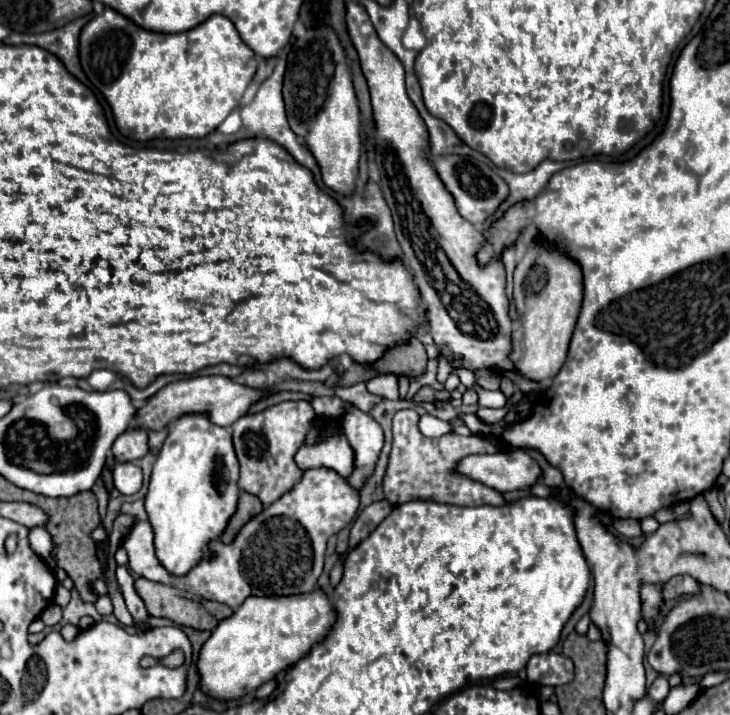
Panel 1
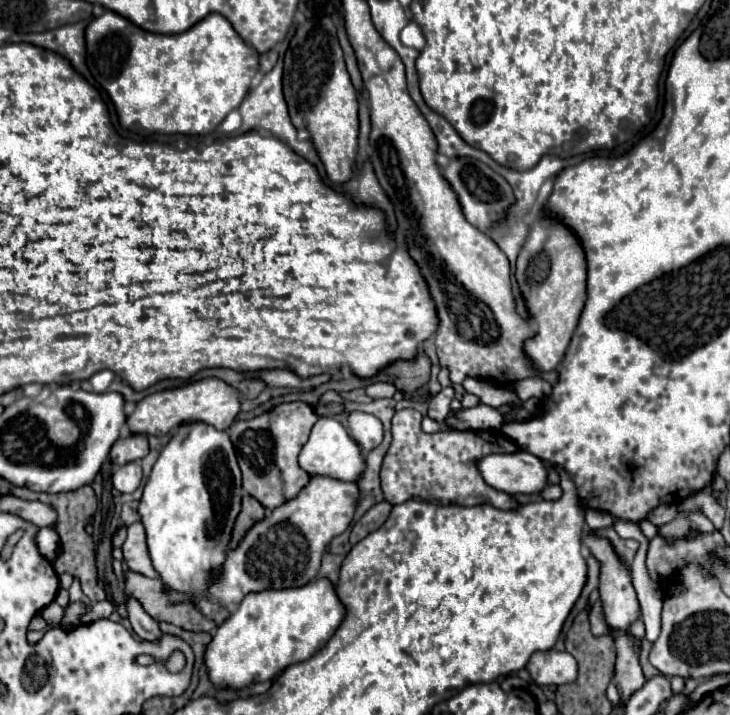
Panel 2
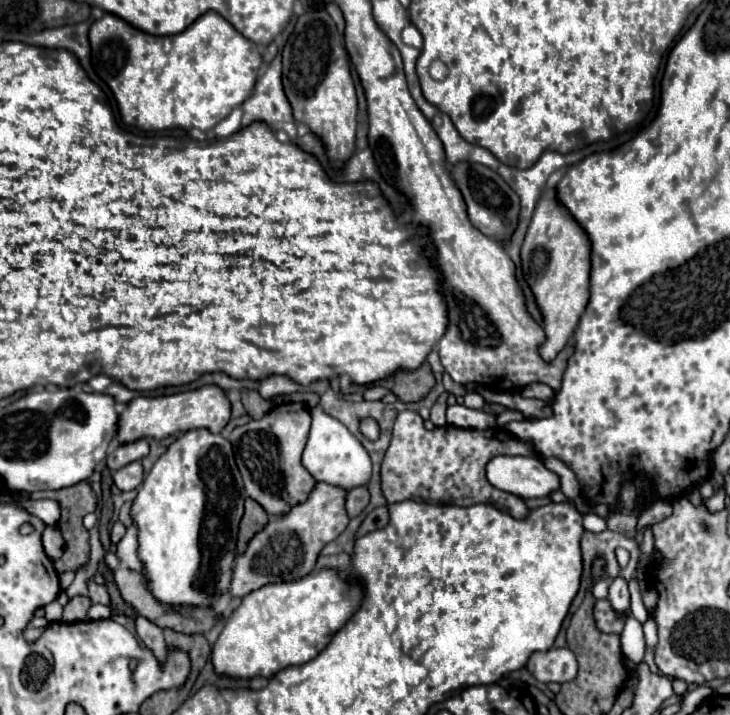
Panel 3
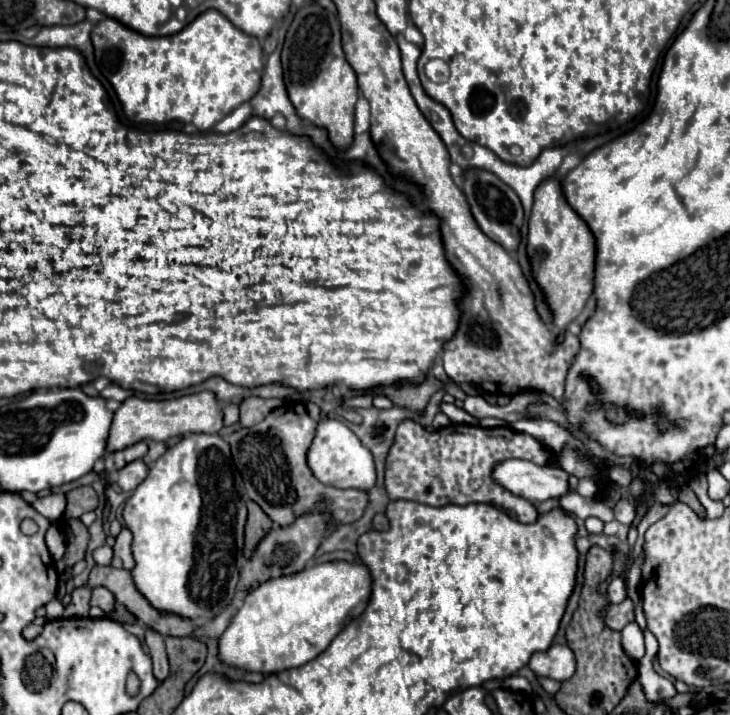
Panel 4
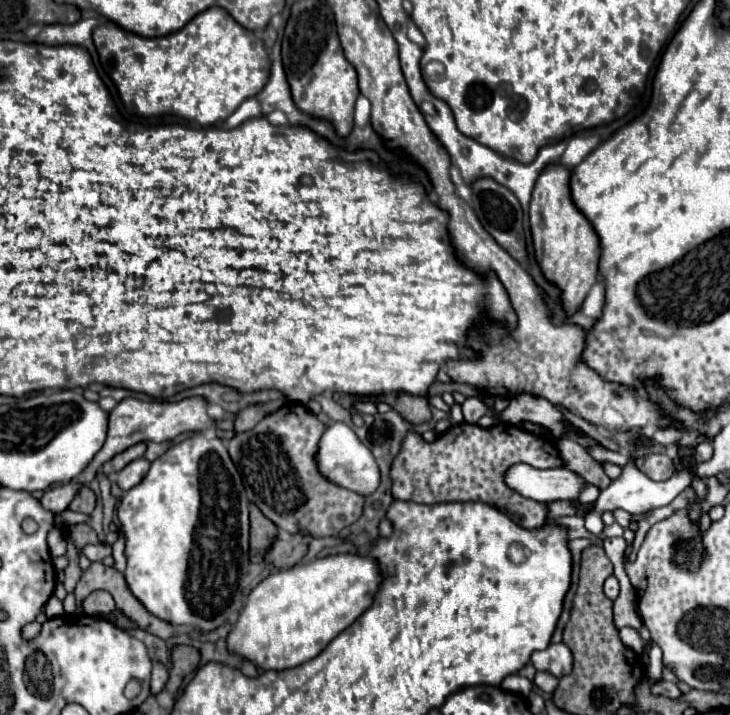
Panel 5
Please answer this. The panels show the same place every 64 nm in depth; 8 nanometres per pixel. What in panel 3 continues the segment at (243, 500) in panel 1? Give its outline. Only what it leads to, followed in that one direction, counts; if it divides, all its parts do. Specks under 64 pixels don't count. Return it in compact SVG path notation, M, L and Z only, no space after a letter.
M246 498L244 506L246 506L246 510L244 510L244 516L240 520L240 532L238 532L238 542L236 542L238 552L242 552L248 544L248 540L268 522L268 516L266 516L264 508L256 500Z

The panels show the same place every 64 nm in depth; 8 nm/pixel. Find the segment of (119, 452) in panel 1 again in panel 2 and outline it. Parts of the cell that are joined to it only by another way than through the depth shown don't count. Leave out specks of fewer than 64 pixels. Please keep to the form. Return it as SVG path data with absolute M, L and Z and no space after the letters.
M124 434L116 440L116 444L110 450L112 464L128 464L134 460L140 460L148 454L148 438L146 434Z

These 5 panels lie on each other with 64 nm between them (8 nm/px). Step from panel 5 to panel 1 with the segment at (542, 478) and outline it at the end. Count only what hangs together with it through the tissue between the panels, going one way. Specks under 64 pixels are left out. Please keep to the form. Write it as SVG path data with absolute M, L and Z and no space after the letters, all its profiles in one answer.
M498 452L498 454L472 454L454 466L454 472L468 476L474 482L482 482L498 492L522 490L538 482L542 470L524 452Z

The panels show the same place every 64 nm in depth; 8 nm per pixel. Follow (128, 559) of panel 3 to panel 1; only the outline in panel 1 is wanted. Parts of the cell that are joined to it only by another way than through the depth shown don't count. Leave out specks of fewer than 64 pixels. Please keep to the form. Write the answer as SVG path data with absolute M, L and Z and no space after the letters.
M310 468L302 472L302 478L280 500L264 506L258 516L250 518L230 544L210 540L210 556L198 560L184 576L172 576L160 560L156 560L152 526L148 522L136 522L124 540L124 548L130 556L128 568L152 582L192 588L198 596L228 604L232 610L248 596L310 594L324 568L328 538L352 522L356 510L358 494L338 472L330 468Z

